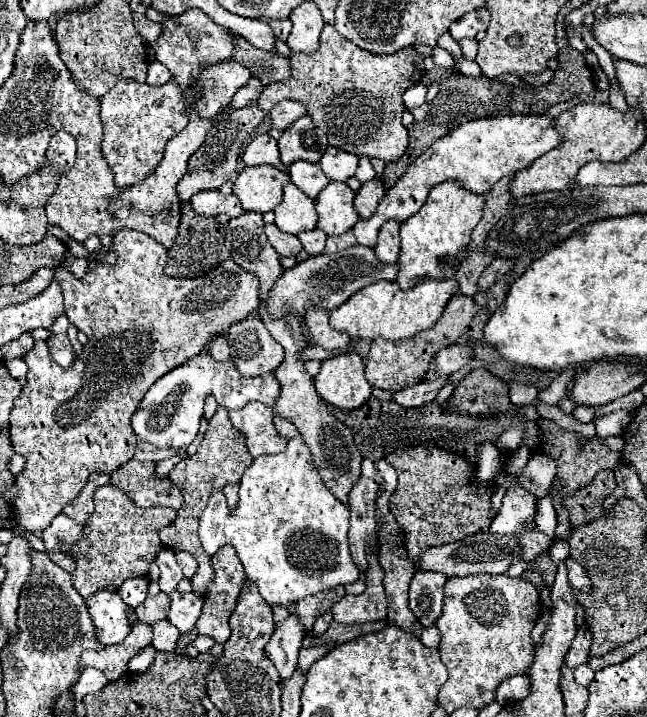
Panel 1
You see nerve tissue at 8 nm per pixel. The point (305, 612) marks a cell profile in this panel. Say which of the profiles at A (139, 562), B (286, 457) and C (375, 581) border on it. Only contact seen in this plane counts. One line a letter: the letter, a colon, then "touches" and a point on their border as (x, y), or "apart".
A: apart
B: touches (315, 594)
C: touches (336, 602)

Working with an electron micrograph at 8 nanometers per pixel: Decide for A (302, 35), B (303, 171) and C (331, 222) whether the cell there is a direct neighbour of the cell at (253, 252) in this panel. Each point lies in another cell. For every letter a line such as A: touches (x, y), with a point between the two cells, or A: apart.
A: apart
B: apart
C: apart

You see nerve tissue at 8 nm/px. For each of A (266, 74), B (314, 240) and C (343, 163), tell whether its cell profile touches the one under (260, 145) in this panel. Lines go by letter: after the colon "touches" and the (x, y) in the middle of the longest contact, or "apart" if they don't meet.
A: apart
B: apart
C: apart

